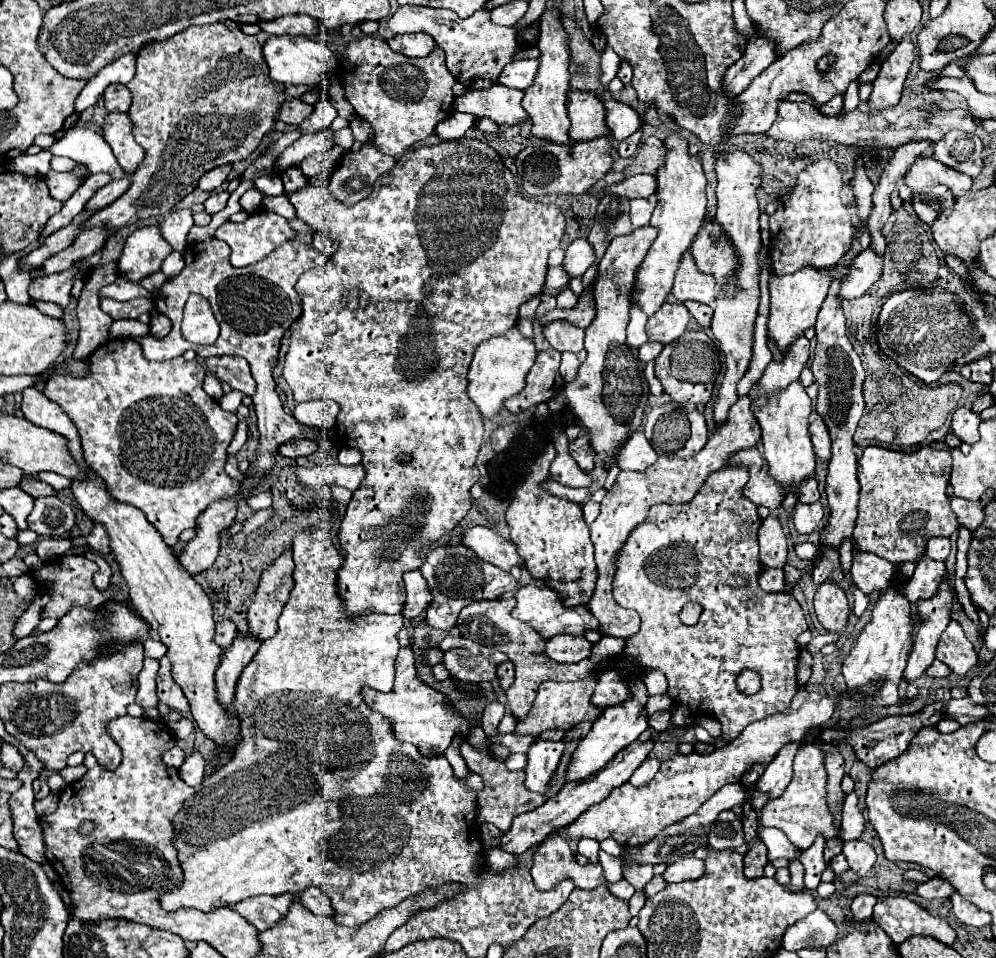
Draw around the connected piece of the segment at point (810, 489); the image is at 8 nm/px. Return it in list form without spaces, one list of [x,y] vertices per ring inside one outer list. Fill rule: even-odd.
[[[807,478],[803,484],[799,484],[797,492],[799,492],[801,502],[817,502],[819,500],[819,490],[817,490],[815,478]]]

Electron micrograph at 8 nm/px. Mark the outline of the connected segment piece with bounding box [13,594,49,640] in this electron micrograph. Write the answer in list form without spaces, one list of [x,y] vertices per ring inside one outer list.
[[[49,594],[37,596],[37,598],[29,604],[29,608],[19,616],[19,620],[15,622],[15,628],[13,628],[13,634],[15,634],[17,640],[29,636],[29,634],[33,632],[33,628],[39,624],[39,612],[41,612],[41,608],[45,606],[47,598],[49,598]]]

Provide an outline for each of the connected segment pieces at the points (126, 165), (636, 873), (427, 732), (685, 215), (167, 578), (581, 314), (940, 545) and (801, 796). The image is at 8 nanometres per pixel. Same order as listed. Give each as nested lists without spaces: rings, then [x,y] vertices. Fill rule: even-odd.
[[[107,114],[103,124],[103,138],[111,146],[117,162],[127,174],[133,174],[143,158],[143,148],[133,140],[131,120],[127,114]]]
[[[649,864],[629,866],[627,870],[623,870],[623,876],[627,882],[631,882],[635,886],[635,890],[643,890],[645,884],[653,878],[653,866],[649,866]]]
[[[401,648],[395,660],[395,688],[387,694],[375,692],[371,688],[363,688],[363,700],[373,710],[379,712],[383,718],[391,720],[393,734],[397,740],[407,740],[415,744],[421,754],[431,756],[443,754],[445,748],[451,744],[455,734],[467,736],[471,724],[465,716],[461,716],[457,710],[447,710],[445,698],[439,690],[431,688],[429,684],[421,682],[415,674],[415,654],[411,648]]]
[[[669,136],[665,140],[669,152],[665,162],[657,170],[657,206],[651,214],[649,226],[657,228],[657,238],[651,244],[645,260],[637,268],[635,284],[631,290],[631,306],[637,306],[647,316],[653,316],[661,304],[665,302],[675,272],[679,268],[679,260],[683,252],[691,246],[691,240],[697,236],[701,222],[705,220],[705,176],[701,168],[701,160],[697,156],[687,154],[687,142],[681,136]]]
[[[31,386],[23,390],[21,410],[29,422],[67,438],[67,450],[71,452],[71,456],[75,456],[75,462],[79,464],[79,468],[83,468],[85,474],[83,480],[71,480],[71,492],[77,498],[83,512],[87,514],[87,518],[93,524],[103,524],[103,528],[107,530],[111,540],[111,554],[115,556],[121,574],[129,586],[129,600],[133,608],[139,612],[139,616],[149,622],[151,630],[155,628],[159,640],[167,646],[167,658],[171,660],[173,666],[173,680],[183,688],[197,726],[215,744],[223,744],[227,748],[235,746],[241,740],[239,720],[237,716],[231,718],[215,700],[213,676],[219,666],[219,656],[223,650],[213,642],[215,622],[207,594],[193,580],[187,568],[179,564],[177,554],[163,542],[157,528],[143,516],[143,512],[139,512],[139,508],[119,504],[119,500],[111,500],[107,484],[103,484],[103,480],[83,460],[83,446],[75,424],[71,424],[71,418],[67,418],[67,414],[63,414],[63,410],[57,404],[47,400],[43,392]]]
[[[589,286],[583,290],[579,304],[575,308],[571,308],[571,310],[553,308],[541,318],[541,324],[547,324],[551,320],[569,320],[571,324],[575,324],[579,328],[587,328],[587,324],[591,324],[593,316],[595,316],[595,302],[591,298],[591,286]]]
[[[931,538],[927,544],[927,556],[933,560],[945,560],[949,556],[949,538]]]
[[[801,746],[795,756],[793,770],[795,774],[791,784],[787,786],[787,792],[765,804],[761,812],[761,824],[783,830],[799,850],[807,850],[817,834],[823,834],[825,838],[835,838],[833,816],[827,808],[827,792],[825,792],[827,772],[823,768],[823,752],[815,746]]]

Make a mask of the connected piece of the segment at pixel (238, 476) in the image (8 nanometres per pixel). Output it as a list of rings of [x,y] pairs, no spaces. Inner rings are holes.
[[[229,456],[229,458],[227,458],[225,472],[227,472],[227,474],[233,478],[233,480],[243,482],[243,472],[239,472],[239,462],[237,462],[237,458],[235,458],[235,456]]]

